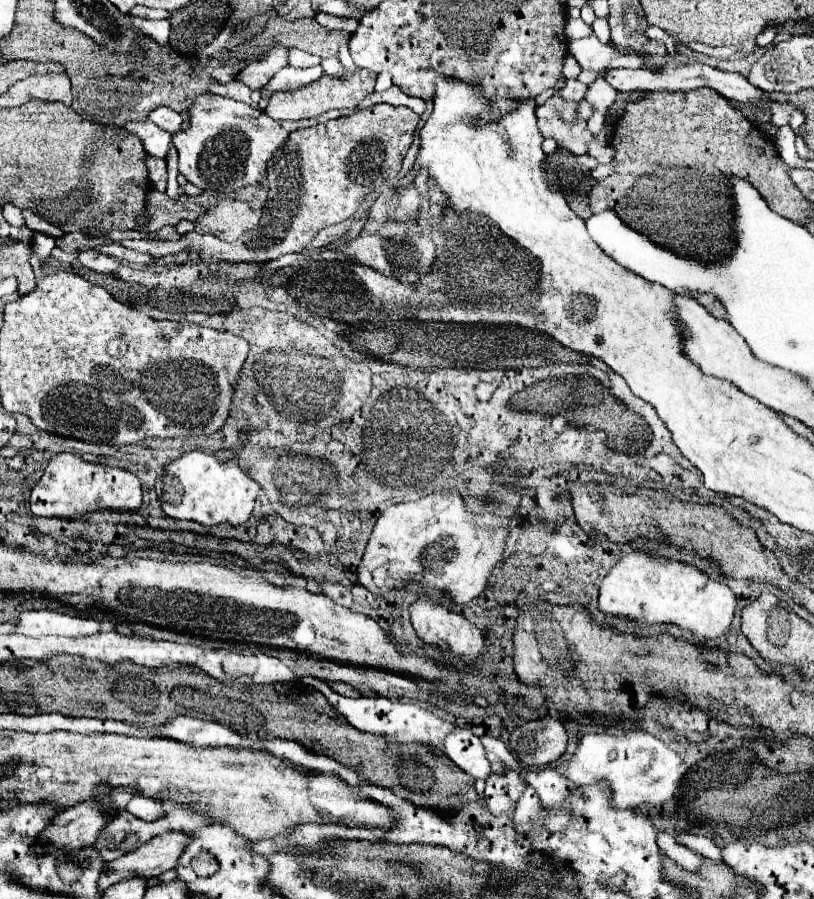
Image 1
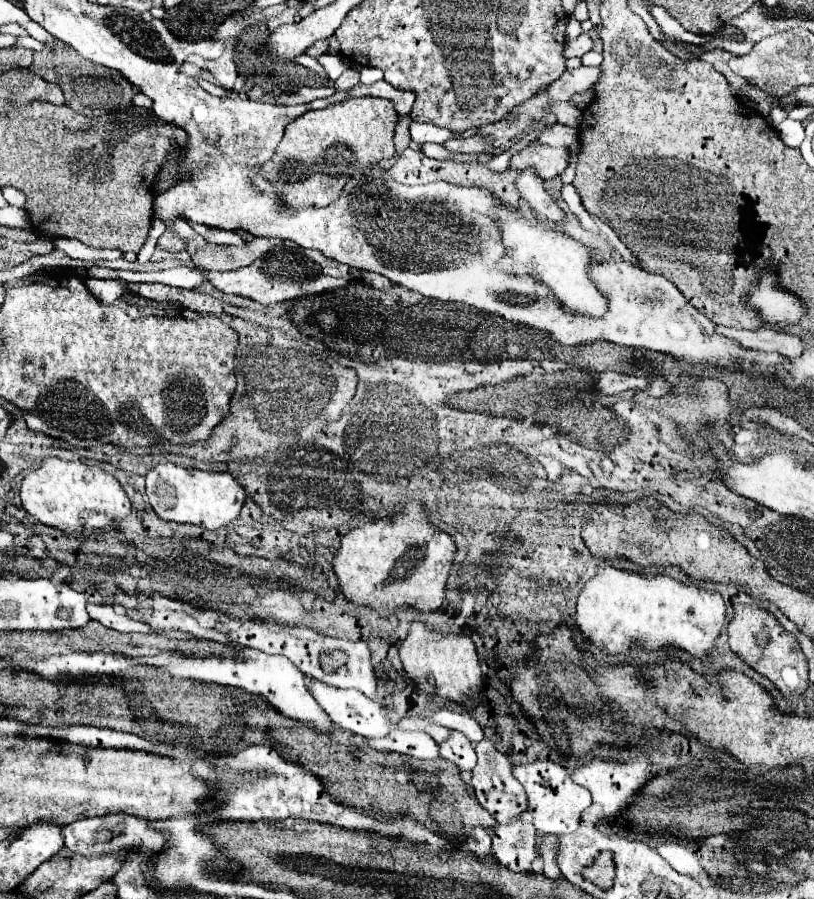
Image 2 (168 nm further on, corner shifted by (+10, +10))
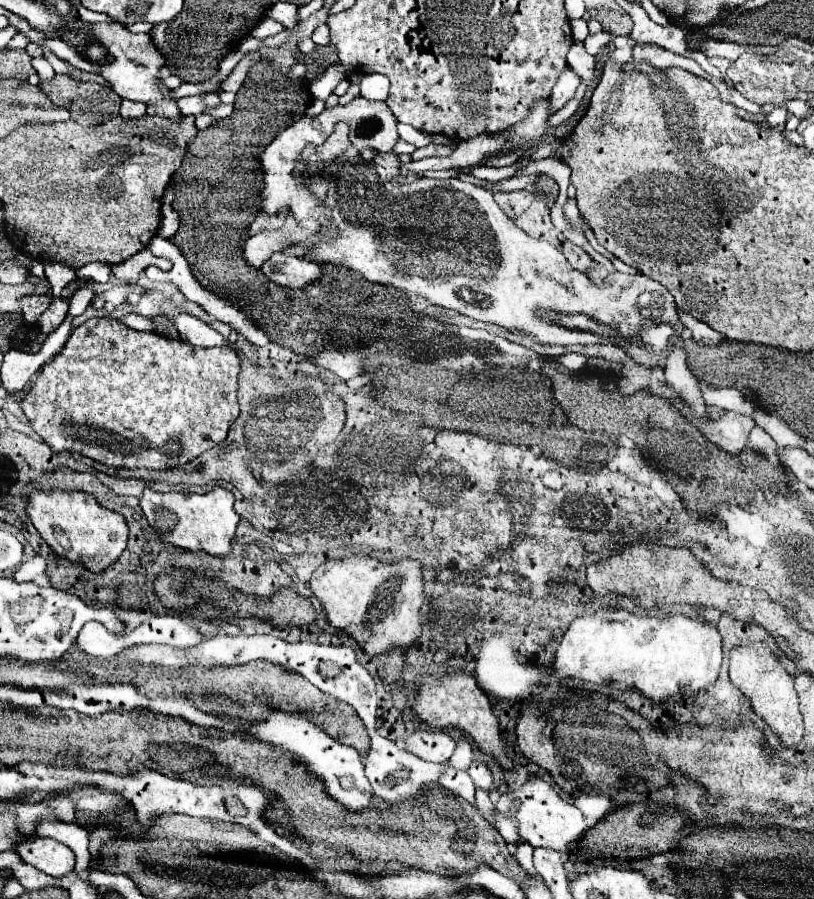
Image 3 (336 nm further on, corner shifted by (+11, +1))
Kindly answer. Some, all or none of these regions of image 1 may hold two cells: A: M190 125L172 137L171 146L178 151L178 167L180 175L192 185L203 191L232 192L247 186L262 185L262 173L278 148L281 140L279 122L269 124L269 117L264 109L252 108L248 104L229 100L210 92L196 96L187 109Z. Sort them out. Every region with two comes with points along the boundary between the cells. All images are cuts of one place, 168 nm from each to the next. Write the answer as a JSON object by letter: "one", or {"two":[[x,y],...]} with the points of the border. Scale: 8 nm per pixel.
{"A":"one"}

